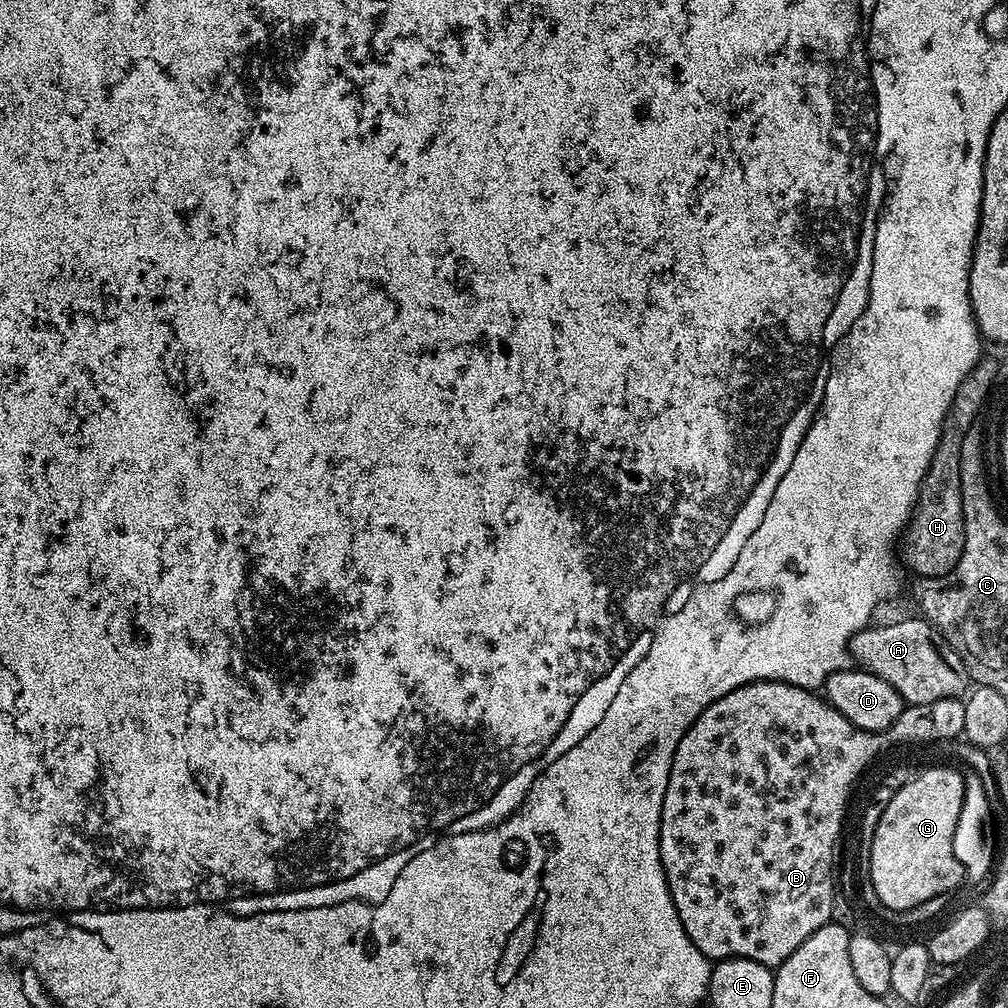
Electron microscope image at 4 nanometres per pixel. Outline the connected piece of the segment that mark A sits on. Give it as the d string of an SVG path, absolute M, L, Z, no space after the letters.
M900 620L897 624L876 627L863 628L852 638L851 655L863 671L878 674L878 678L886 678L886 682L890 682L890 686L898 690L905 705L959 697L969 687L970 680L964 671L962 658L950 646L947 638L927 620Z

